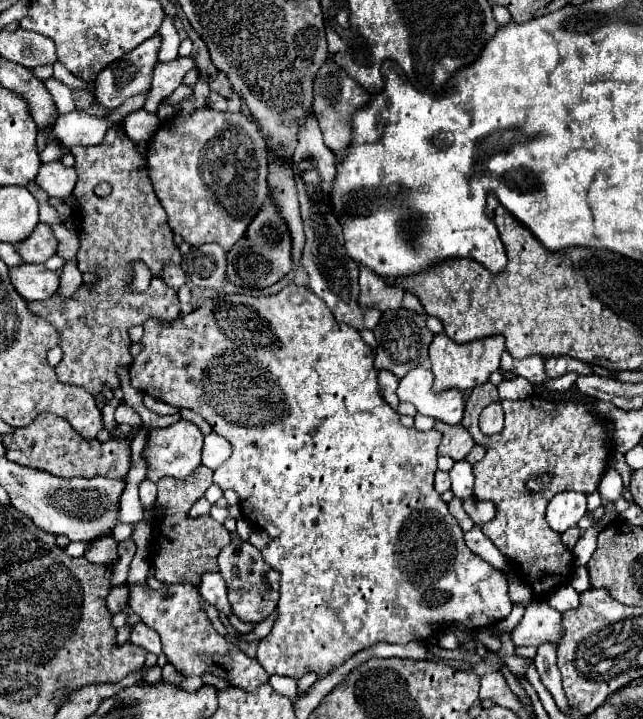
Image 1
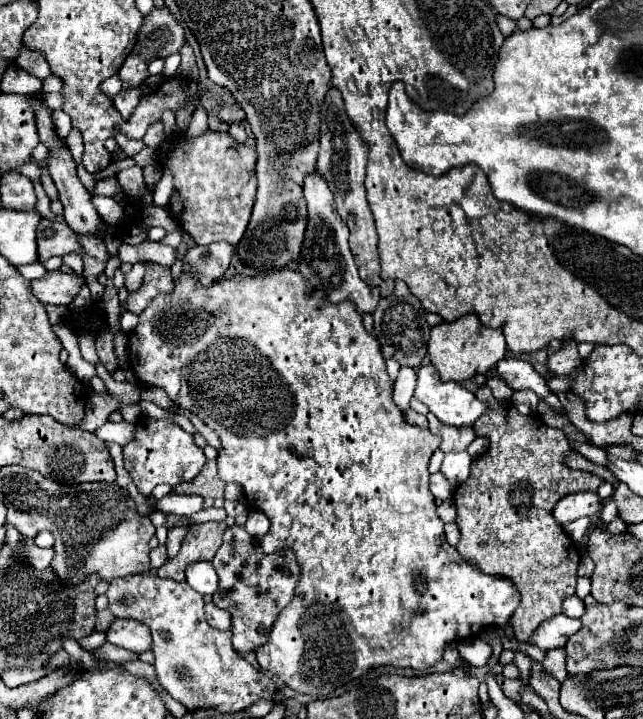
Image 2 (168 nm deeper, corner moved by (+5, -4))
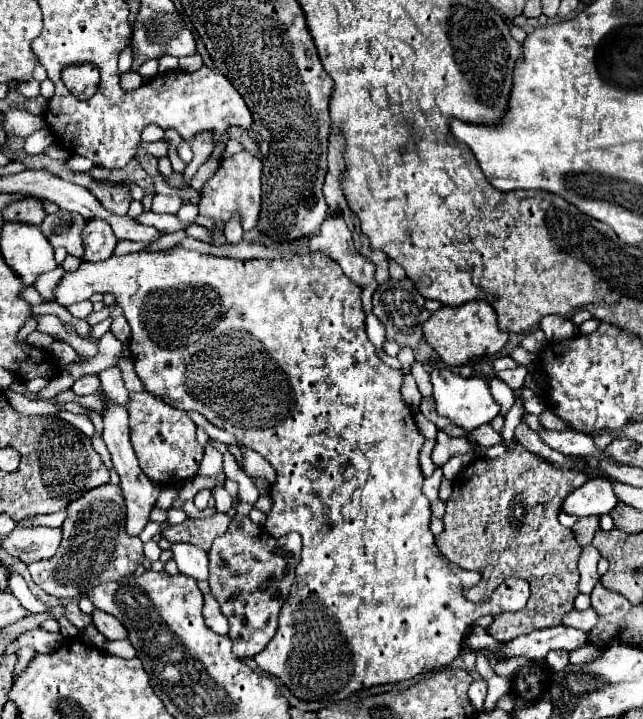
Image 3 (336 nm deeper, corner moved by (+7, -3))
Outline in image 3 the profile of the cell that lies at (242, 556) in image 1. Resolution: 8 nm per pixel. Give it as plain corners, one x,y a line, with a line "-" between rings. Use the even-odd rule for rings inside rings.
236,514
224,534
220,534
210,556
210,590
220,602
222,614
230,622
228,638
234,644
236,658
254,658
278,628
278,612
288,598
294,582
294,570
300,562
302,538
292,532
284,538
272,538
262,526
254,524
248,516

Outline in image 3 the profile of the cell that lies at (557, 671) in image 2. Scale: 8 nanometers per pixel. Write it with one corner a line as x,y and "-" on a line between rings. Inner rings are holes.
586,644
574,652
570,652
570,664
582,664
582,662
592,662
600,656
602,650
596,650
592,644

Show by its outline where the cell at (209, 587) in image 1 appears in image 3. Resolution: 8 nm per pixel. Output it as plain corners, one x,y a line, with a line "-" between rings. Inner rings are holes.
172,544
174,560
184,576
194,580
208,580
208,554
192,544

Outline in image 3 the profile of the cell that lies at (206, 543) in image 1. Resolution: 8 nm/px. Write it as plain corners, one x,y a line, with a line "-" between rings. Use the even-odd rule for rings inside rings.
214,514
212,518
192,518
182,524
170,526
164,532
164,538
168,542
188,542
202,550
210,550
214,538
218,534
224,534
228,524
230,524
228,514

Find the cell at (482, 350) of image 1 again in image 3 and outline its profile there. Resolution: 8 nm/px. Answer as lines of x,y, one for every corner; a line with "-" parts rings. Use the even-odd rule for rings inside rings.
486,300
484,302
466,302
464,306
454,306
454,308
442,306
428,318
422,330
424,330
426,342
438,352
438,356
448,366
462,366
474,356
498,354
508,340
508,334
504,334
504,330
498,328
496,312
492,310
492,306

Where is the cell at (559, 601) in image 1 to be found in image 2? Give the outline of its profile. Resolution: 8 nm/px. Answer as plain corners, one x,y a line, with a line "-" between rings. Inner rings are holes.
576,595
566,597
564,603
562,603
562,613
568,615
568,617
574,617
574,619
582,617
584,615
584,603
582,603
582,599
578,599

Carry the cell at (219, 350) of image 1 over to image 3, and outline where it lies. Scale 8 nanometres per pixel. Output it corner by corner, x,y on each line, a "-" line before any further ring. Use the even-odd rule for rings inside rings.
172,246
168,250
158,252
132,252
124,256
112,256
104,262
82,262
80,268
74,274
64,274
56,288
56,302
60,306
70,306
82,300
90,300
92,294
112,294
116,302
122,306
124,316
132,328
130,338
130,352
136,362
136,374
152,396
168,402
170,406
176,406
180,410
194,410
200,412
210,424
224,428
226,432
234,434
246,448
252,448
254,452
262,454
278,474
278,480
270,488
270,496
274,500
274,506
268,514
268,520
264,528
274,538
280,538
288,532
298,532
302,536
302,560
296,568
296,578
290,590
290,596
286,598
282,610
280,610
280,622
274,638
268,642
268,646
254,656
258,666
280,678
282,684
300,700
306,702
336,702
350,698
352,694
380,686
380,684
394,684
402,680
410,680
418,674
444,668
452,664
464,646
464,634
472,626
472,622
484,614
502,614
512,610
522,610
530,596
530,586
526,580
520,578
508,578
502,582
500,588
494,590
490,600
484,600
480,604
468,602
462,596
462,588
472,588
480,582
480,572
466,572
458,568
456,564
448,562
438,546
434,544
434,534
430,532
430,502
422,494
422,470
418,464
418,452
424,444
424,436
418,432
412,412
402,400
400,388
402,388
402,372
386,366
372,342
366,336
366,324
364,324
364,310
360,302
360,288
352,286
350,278
344,276
340,266
330,260
326,254
312,252
304,256
290,256
282,260
236,260
226,256
214,256
214,254
202,254
194,250
186,250
180,246

